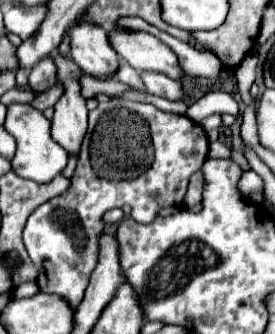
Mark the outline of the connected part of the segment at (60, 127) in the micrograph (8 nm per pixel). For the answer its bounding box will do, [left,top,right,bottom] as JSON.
[51,53,87,153]

